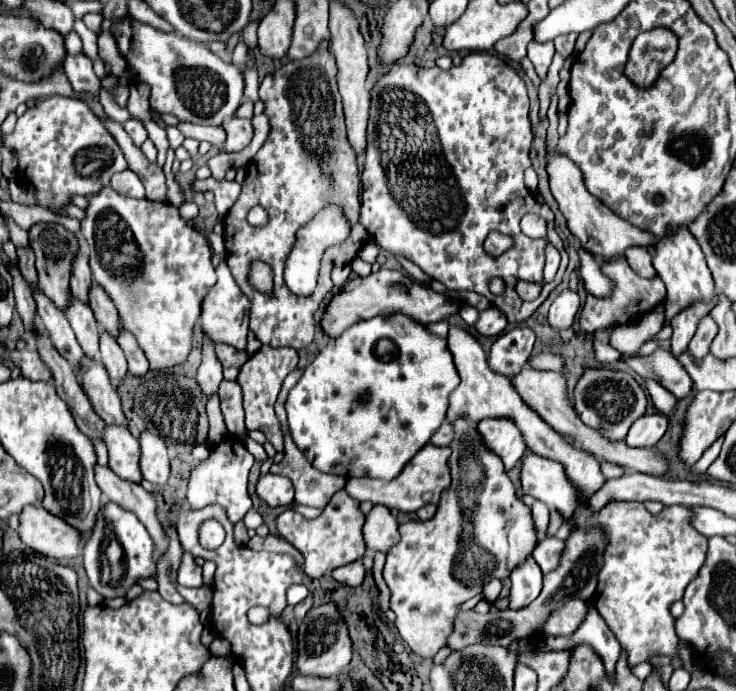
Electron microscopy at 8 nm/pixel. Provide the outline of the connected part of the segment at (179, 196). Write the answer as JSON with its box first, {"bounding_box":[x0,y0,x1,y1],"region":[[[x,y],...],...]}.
{"bounding_box":[163,148,185,206],"region":[[[169,148],[163,170],[166,176],[167,198],[169,198],[169,202],[173,206],[181,206],[181,204],[185,204],[185,196],[183,196],[183,192],[181,192],[181,188],[179,188],[179,184],[175,180],[175,174],[172,171],[172,164],[175,158],[174,150]]]}

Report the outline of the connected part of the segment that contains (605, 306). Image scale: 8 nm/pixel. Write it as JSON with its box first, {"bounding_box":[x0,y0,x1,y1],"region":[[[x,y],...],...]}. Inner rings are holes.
{"bounding_box":[577,256,667,332],"region":[[[623,256],[603,262],[601,272],[613,282],[613,290],[605,298],[587,294],[587,302],[577,318],[579,330],[583,330],[583,332],[595,332],[601,328],[613,328],[613,326],[623,326],[623,324],[637,324],[645,314],[649,314],[653,308],[657,308],[659,304],[665,302],[667,292],[665,292],[665,284],[661,282],[661,278],[659,276],[655,276],[655,278],[637,276],[629,268],[629,264]]]}

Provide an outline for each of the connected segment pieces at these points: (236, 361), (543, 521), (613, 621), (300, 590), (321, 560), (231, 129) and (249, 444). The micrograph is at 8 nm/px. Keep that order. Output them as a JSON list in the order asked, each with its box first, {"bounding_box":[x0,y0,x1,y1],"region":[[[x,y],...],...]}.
[{"bounding_box":[215,344,249,368],"region":[[[215,344],[215,354],[217,354],[219,362],[223,364],[223,368],[229,368],[229,366],[241,368],[249,360],[249,354],[245,350],[237,350],[227,344]]]},{"bounding_box":[531,502,549,536],"region":[[[533,502],[533,506],[531,506],[531,510],[533,510],[533,520],[535,520],[535,526],[539,528],[539,532],[541,532],[541,536],[545,534],[545,530],[547,530],[547,524],[549,524],[549,508],[545,506],[545,504],[541,504],[541,502]]]},{"bounding_box":[571,502,707,668],"region":[[[611,502],[599,514],[591,514],[587,506],[581,506],[571,520],[579,528],[597,524],[607,534],[609,546],[599,572],[595,608],[617,636],[621,648],[627,650],[629,666],[645,662],[653,654],[667,654],[673,658],[675,668],[683,666],[679,658],[681,642],[669,608],[683,598],[687,584],[695,580],[707,554],[707,538],[693,528],[691,518],[691,508],[679,504],[665,506],[653,516],[641,502]]]},{"bounding_box":[287,584,309,606],"region":[[[295,584],[295,586],[291,586],[291,588],[287,590],[287,604],[289,604],[289,606],[295,606],[295,604],[301,602],[307,594],[309,594],[309,590],[307,590],[305,584]]]},{"bounding_box":[277,490,365,578],"region":[[[345,490],[333,494],[323,514],[313,520],[303,518],[295,510],[287,510],[277,518],[277,530],[281,538],[303,554],[305,558],[303,572],[309,578],[321,578],[339,566],[359,560],[365,554],[365,540],[361,534],[363,524],[365,524],[365,514],[359,510],[359,502],[353,500]]]},{"bounding_box":[223,118,253,152],"region":[[[229,118],[223,124],[225,132],[227,132],[227,140],[223,146],[223,152],[239,152],[245,146],[249,146],[249,142],[253,140],[253,124],[251,118]]]},{"bounding_box":[245,437,268,462],"region":[[[247,437],[245,447],[251,454],[253,454],[257,461],[264,462],[268,459],[268,455],[266,454],[263,446],[255,442],[253,439]]]}]

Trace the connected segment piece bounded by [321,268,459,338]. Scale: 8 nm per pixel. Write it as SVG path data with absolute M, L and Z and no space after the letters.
M381 268L379 272L371 272L369 276L361 278L355 276L351 278L327 304L323 316L321 316L321 330L329 336L329 338L337 338L341 336L343 330L347 330L351 324L359 322L359 320L369 320L373 316L393 316L393 314L403 314L409 316L411 320L419 322L419 324L429 324L429 322L437 322L443 320L449 314L455 314L459 310L459 304L449 300L445 294L437 294L431 288L421 286L419 282L415 282L413 278L397 272L397 270L389 270L389 268Z

